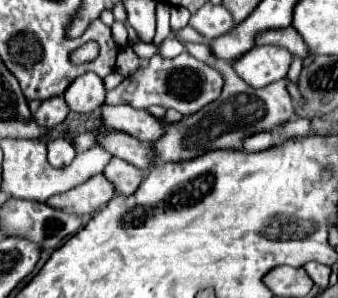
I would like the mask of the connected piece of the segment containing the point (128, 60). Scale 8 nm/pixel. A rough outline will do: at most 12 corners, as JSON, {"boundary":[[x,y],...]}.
{"boundary":[[121,48],[117,72],[131,76],[139,68],[139,58],[131,48]]}

